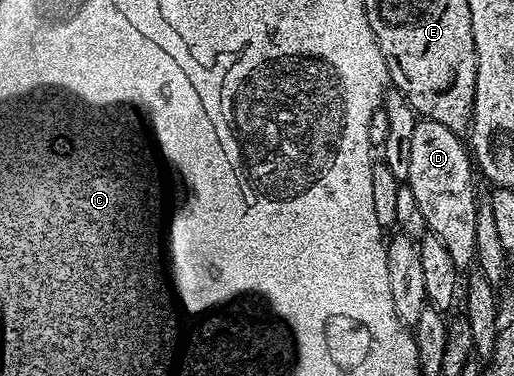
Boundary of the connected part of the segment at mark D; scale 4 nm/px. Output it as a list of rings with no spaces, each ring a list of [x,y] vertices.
[[[416,120],[409,142],[409,171],[405,185],[413,191],[415,208],[419,210],[424,226],[441,239],[456,267],[463,267],[472,264],[475,255],[477,196],[471,186],[473,161],[467,158],[468,146],[459,141],[462,141],[460,134],[449,131],[449,127],[441,123]]]

